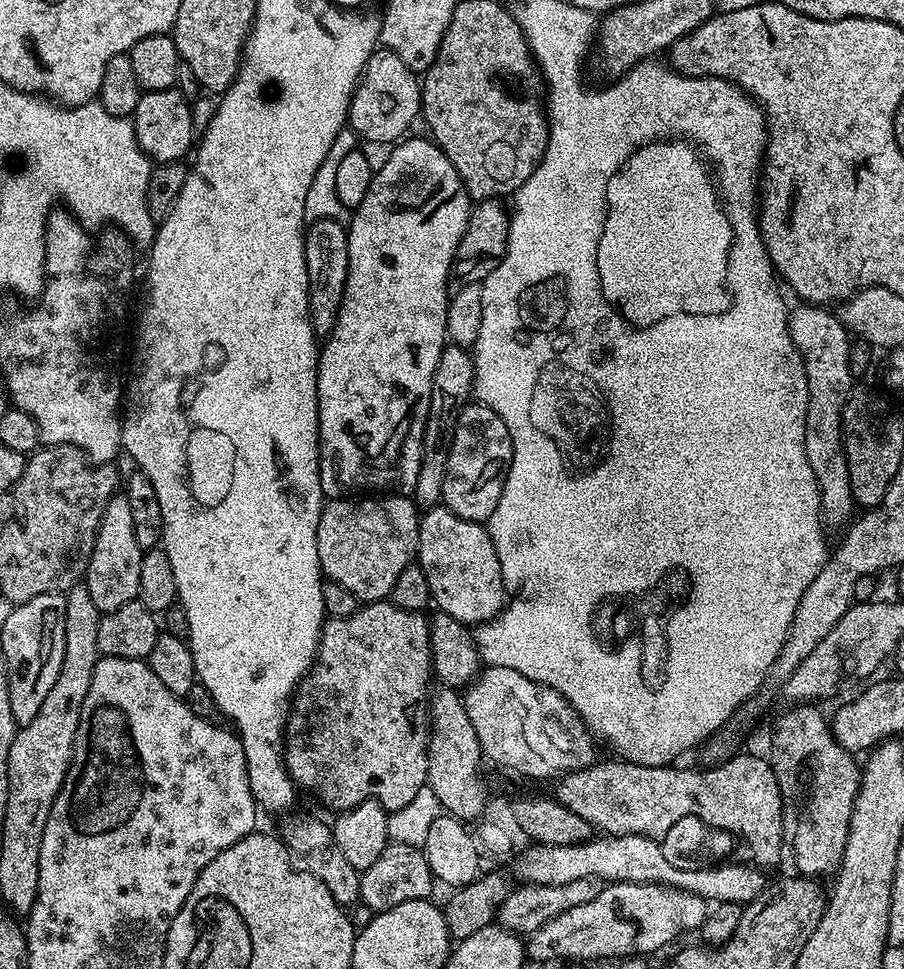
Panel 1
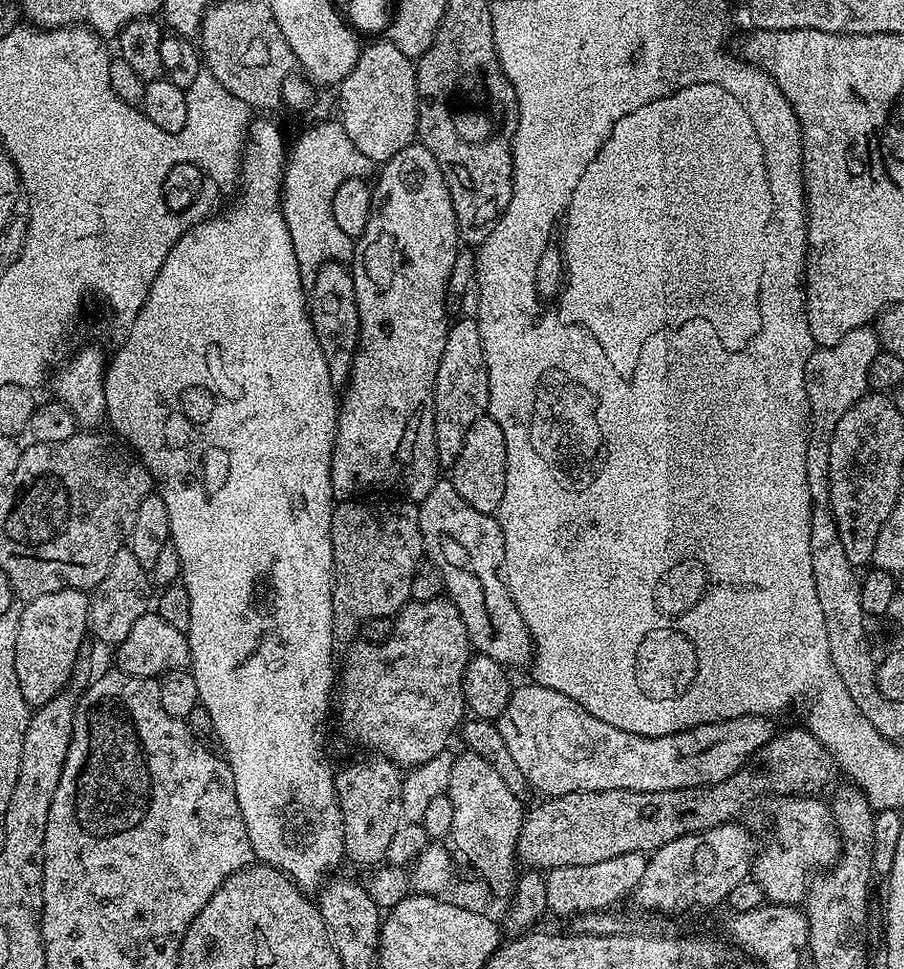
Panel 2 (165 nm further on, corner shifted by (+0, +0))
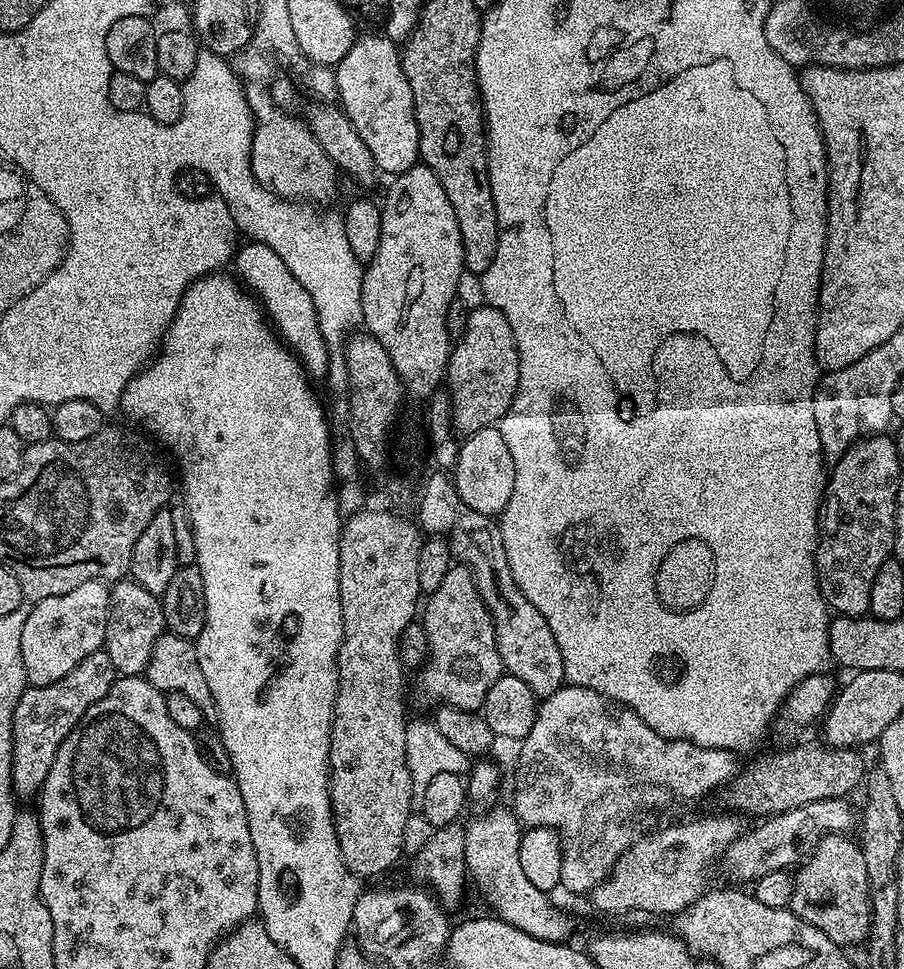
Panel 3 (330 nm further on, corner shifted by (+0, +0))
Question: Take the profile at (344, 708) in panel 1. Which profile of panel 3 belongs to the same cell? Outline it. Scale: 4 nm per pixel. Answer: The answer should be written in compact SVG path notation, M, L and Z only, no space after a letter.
M453 563L442 586L438 586L438 590L434 590L427 600L422 608L422 623L430 655L421 667L424 669L420 672L420 692L426 699L440 700L436 702L443 702L447 707L479 713L483 709L490 686L494 686L494 682L499 676L505 675L505 671L502 658L498 654L496 627L492 615L488 613L488 607L478 594L478 586L474 582L472 571L465 564Z

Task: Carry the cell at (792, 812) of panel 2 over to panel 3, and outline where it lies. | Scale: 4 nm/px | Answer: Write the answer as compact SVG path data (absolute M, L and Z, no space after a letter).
M829 834L811 849L810 855L799 865L795 873L796 894L794 897L794 911L802 917L810 926L818 926L826 938L830 938L835 944L848 946L847 944L863 945L868 939L868 931L872 925L872 903L870 902L870 886L866 872L866 858L862 854L859 843L851 840L848 834Z

